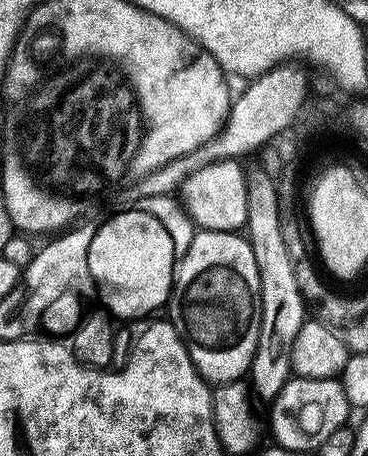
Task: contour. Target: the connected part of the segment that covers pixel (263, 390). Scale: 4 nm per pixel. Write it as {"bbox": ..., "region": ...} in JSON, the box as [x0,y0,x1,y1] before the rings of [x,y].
{"bbox":[245,167,307,399],"region":[[[261,167],[246,172],[247,224],[245,231],[255,255],[260,277],[260,324],[258,347],[251,361],[249,379],[254,394],[273,399],[290,378],[288,353],[297,331],[303,325],[307,309],[297,287],[295,267],[289,259],[284,236],[280,233],[279,198],[274,178]]]}

